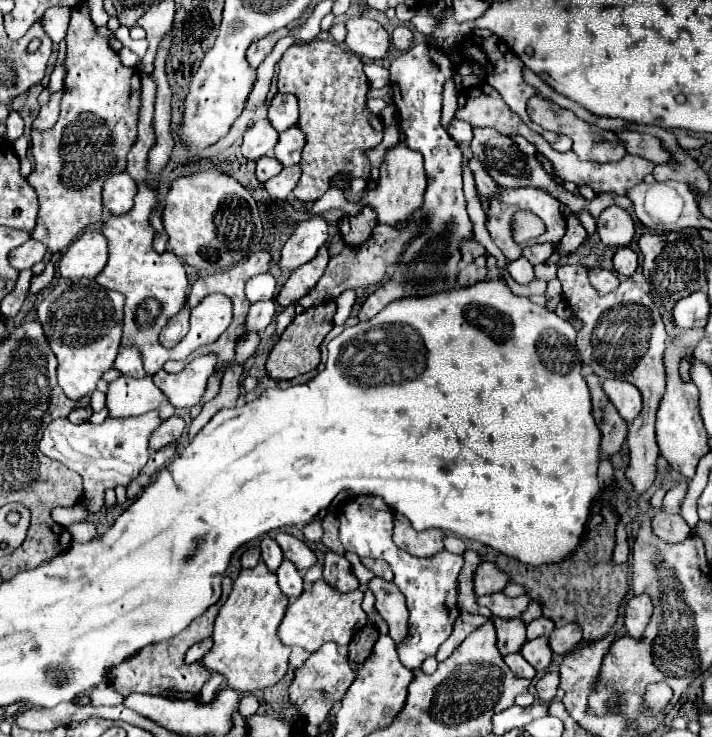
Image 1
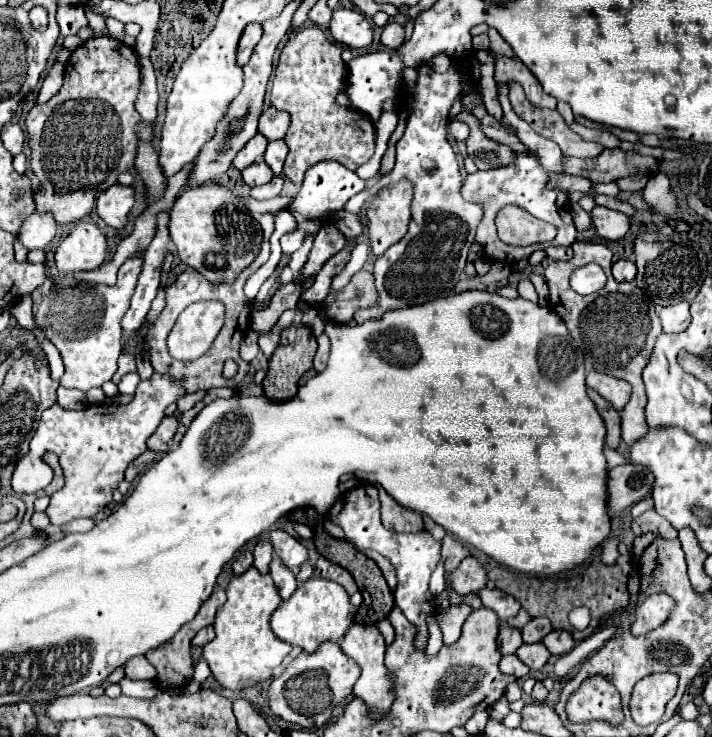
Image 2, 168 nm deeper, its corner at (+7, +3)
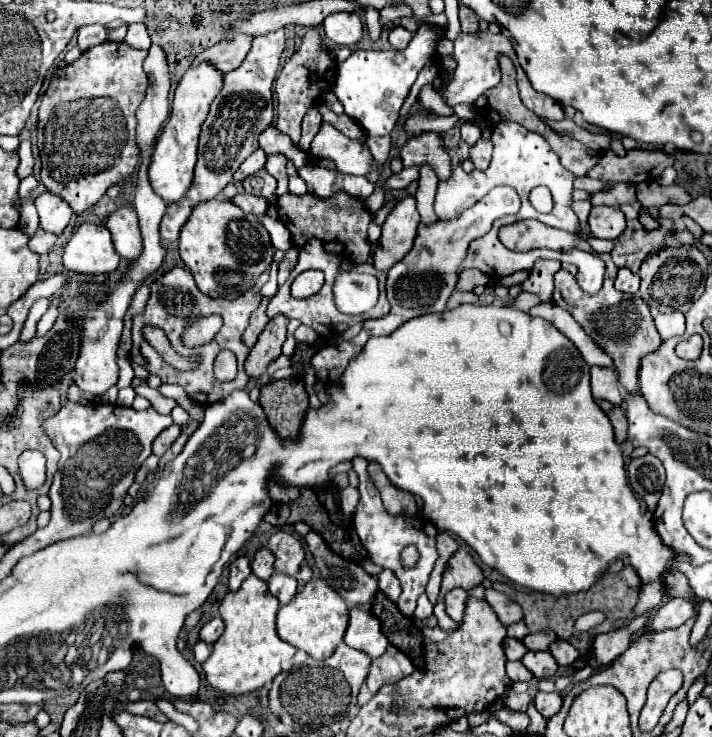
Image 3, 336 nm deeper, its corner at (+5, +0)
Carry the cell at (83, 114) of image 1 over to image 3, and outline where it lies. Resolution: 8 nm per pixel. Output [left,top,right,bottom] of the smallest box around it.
[38,41,148,213]

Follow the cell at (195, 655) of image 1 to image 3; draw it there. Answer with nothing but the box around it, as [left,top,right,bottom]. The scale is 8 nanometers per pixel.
[200,617,224,643]

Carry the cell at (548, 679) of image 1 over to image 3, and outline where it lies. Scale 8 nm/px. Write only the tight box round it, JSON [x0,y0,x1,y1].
[534,691,562,719]

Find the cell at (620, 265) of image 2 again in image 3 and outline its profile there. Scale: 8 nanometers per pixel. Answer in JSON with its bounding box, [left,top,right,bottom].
[616,269,640,295]

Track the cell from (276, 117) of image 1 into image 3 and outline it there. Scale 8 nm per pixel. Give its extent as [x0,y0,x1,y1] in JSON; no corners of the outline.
[260,125,306,167]

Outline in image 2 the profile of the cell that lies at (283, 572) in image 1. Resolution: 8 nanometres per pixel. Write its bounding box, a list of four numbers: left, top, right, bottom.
[270,556,298,600]

